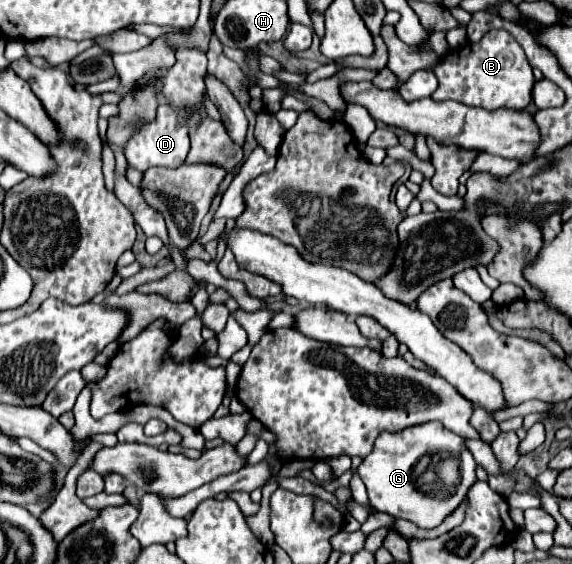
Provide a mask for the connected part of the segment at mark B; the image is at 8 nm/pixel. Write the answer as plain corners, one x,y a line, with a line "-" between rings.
491,30
483,36
481,42
465,44
459,50
449,50
445,54
445,60
435,68
435,76
439,78
439,88
433,92
433,100
457,100
467,106
479,106
479,108
527,108
531,102
531,90
535,84
533,70
529,62
525,60
525,54
521,46
515,42
515,38
505,30

